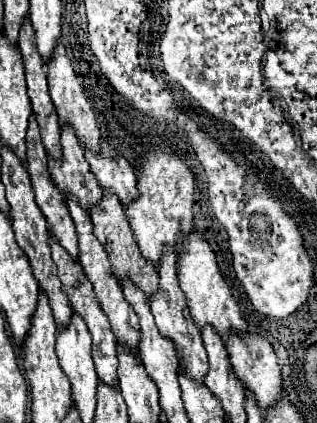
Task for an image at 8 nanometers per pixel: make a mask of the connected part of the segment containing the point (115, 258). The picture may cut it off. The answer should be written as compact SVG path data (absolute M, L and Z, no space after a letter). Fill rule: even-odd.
M103 189L103 195L99 199L99 203L95 207L91 207L91 219L93 219L93 225L95 225L95 235L97 239L103 243L105 251L109 251L109 259L111 259L111 265L113 265L113 273L119 281L123 279L131 279L135 281L135 285L139 289L143 289L147 295L155 293L157 291L157 285L159 285L159 275L157 275L157 267L151 265L151 261L147 261L139 247L137 247L137 241L133 237L133 229L125 217L125 211L121 207L121 201L115 199L117 195L113 191L107 191Z

